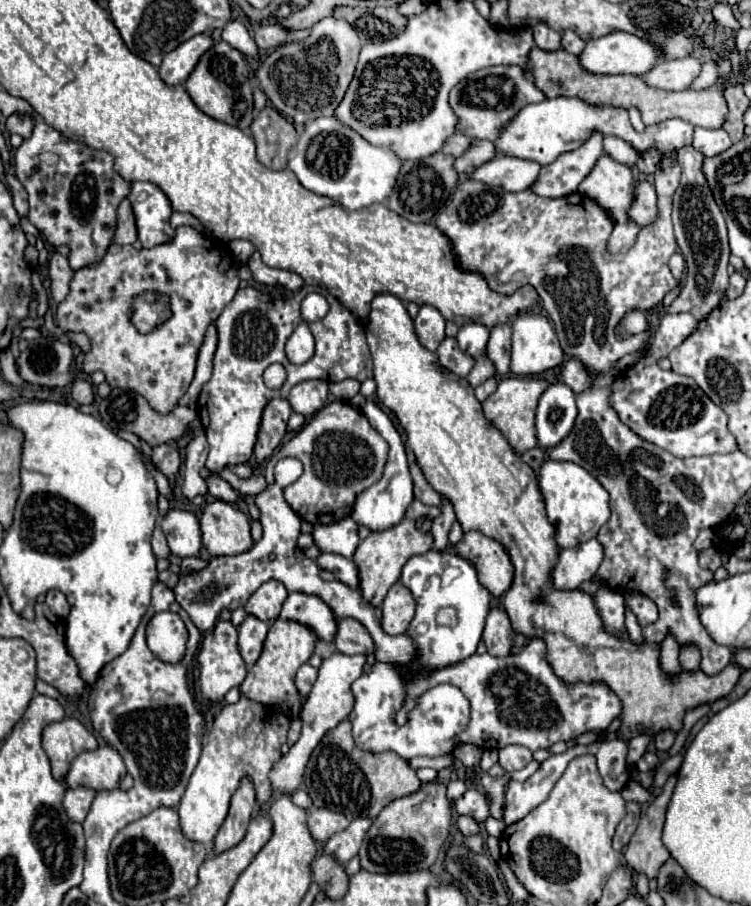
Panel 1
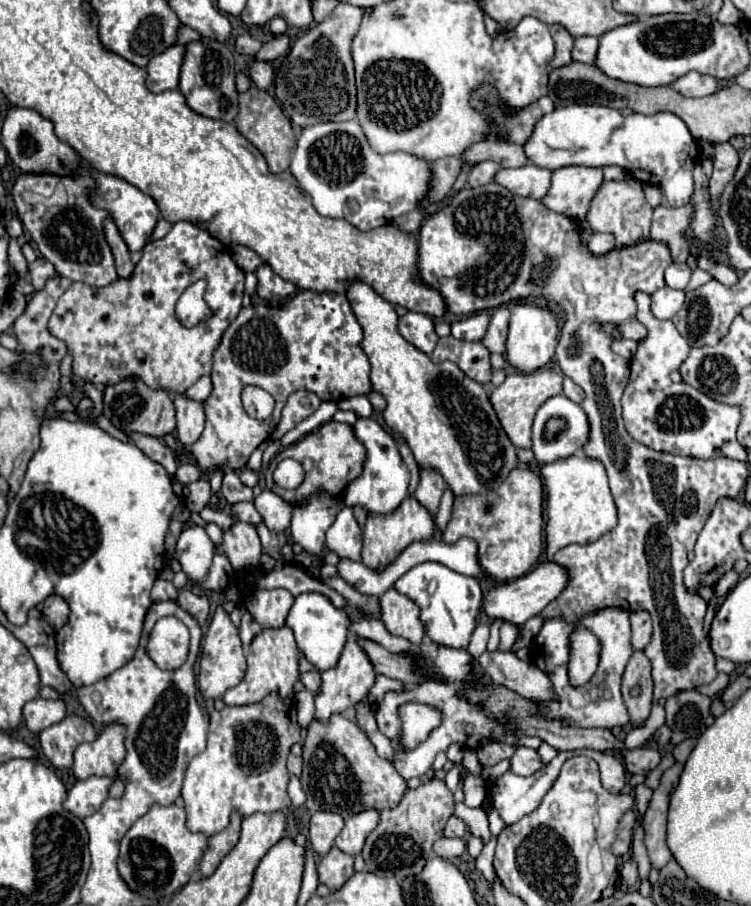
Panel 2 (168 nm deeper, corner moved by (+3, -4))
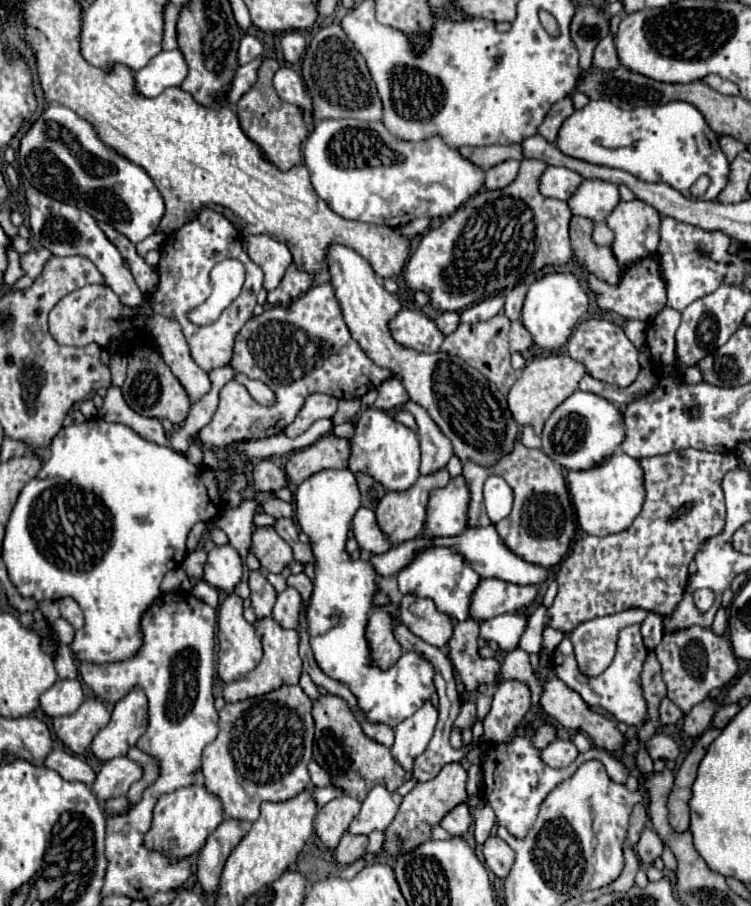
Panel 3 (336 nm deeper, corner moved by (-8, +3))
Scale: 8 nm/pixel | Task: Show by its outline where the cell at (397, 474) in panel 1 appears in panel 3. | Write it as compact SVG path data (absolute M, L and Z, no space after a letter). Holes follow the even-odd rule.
M374 406L366 408L358 416L354 428L356 434L350 442L350 460L348 460L348 468L352 472L366 472L374 480L378 480L386 490L396 492L410 488L418 480L420 456L418 456L418 436L414 430L410 430L400 422L394 422L384 410Z

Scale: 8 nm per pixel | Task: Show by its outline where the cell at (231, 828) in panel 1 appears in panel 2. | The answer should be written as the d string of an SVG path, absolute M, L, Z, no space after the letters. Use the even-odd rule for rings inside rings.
M233 811L229 825L223 831L209 837L209 847L199 863L199 873L203 877L211 875L217 869L217 865L221 863L221 859L235 847L235 843L239 841L239 835L241 835L241 821L243 821L243 817L239 815L239 811Z

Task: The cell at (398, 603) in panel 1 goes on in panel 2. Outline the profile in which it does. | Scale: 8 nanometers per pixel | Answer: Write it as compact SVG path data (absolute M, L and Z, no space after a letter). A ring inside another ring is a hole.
M393 587L379 599L381 605L381 619L389 633L397 637L405 637L411 643L421 643L425 629L419 621L419 607L395 591Z

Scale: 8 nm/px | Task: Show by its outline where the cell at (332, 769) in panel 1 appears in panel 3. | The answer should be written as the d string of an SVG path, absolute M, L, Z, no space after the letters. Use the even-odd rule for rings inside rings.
M332 694L316 698L312 706L312 716L316 720L314 760L332 776L334 786L340 786L346 794L362 802L366 794L378 784L394 792L398 786L406 782L404 768L392 758L386 746L364 736L360 722L342 698Z

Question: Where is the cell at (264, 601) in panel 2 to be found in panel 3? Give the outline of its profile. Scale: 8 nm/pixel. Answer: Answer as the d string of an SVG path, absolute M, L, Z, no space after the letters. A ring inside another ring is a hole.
M286 588L284 592L278 594L278 600L274 604L272 610L272 618L288 630L296 630L298 628L298 614L300 614L300 606L302 606L302 598L298 594L296 588Z

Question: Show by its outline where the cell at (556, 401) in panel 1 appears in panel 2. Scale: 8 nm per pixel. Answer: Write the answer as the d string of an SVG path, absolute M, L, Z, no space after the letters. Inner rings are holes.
M555 395L555 397L547 399L535 415L535 423L533 423L533 453L535 453L535 459L539 463L551 463L551 461L569 457L585 445L587 435L589 435L589 423L587 423L585 411L577 403L567 399L565 395Z

